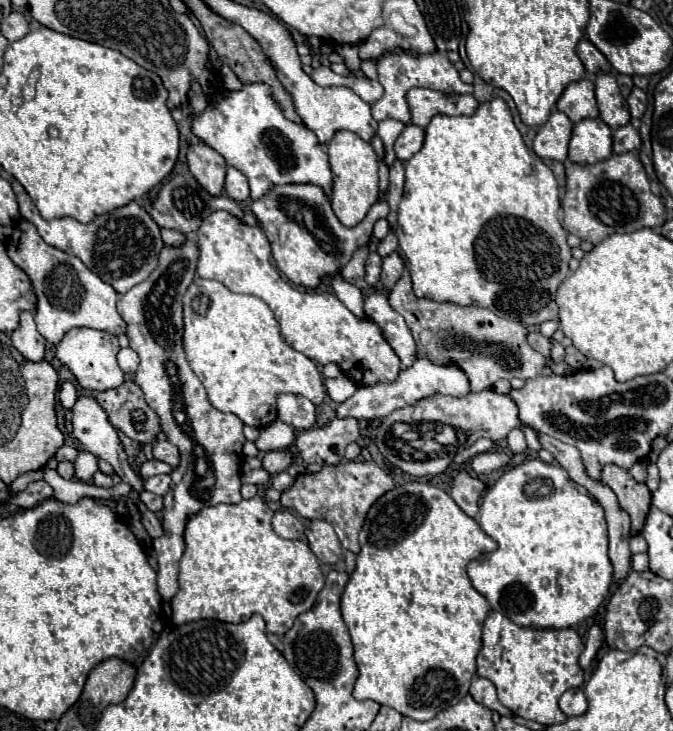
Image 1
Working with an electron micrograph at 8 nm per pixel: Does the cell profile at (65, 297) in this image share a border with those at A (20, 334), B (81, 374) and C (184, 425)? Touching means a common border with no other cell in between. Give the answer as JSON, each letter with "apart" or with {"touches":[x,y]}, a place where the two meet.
{"A":{"touches":[38,329]},"B":{"touches":[86,327]},"C":{"touches":[120,314]}}

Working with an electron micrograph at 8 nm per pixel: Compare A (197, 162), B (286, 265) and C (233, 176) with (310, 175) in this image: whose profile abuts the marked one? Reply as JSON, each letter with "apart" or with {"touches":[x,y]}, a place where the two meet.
{"A":{"touches":[215,150]},"B":{"touches":[294,183]},"C":{"touches":[244,176]}}

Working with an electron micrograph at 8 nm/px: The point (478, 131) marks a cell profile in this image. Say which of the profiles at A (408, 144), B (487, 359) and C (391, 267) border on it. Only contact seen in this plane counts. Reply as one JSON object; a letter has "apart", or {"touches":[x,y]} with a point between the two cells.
{"A":{"touches":[421,146]},"B":{"touches":[459,304]},"C":{"touches":[403,257]}}

